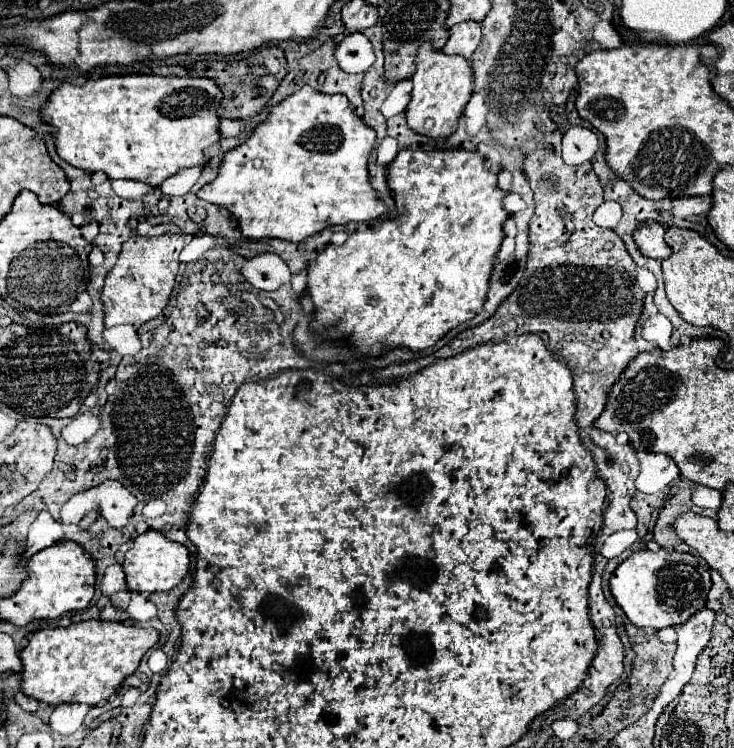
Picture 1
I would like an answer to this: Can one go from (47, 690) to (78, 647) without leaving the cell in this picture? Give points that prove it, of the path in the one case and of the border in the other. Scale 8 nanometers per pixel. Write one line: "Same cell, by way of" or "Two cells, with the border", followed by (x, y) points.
Same cell, by way of (58, 674), (61, 664), (65, 651)

